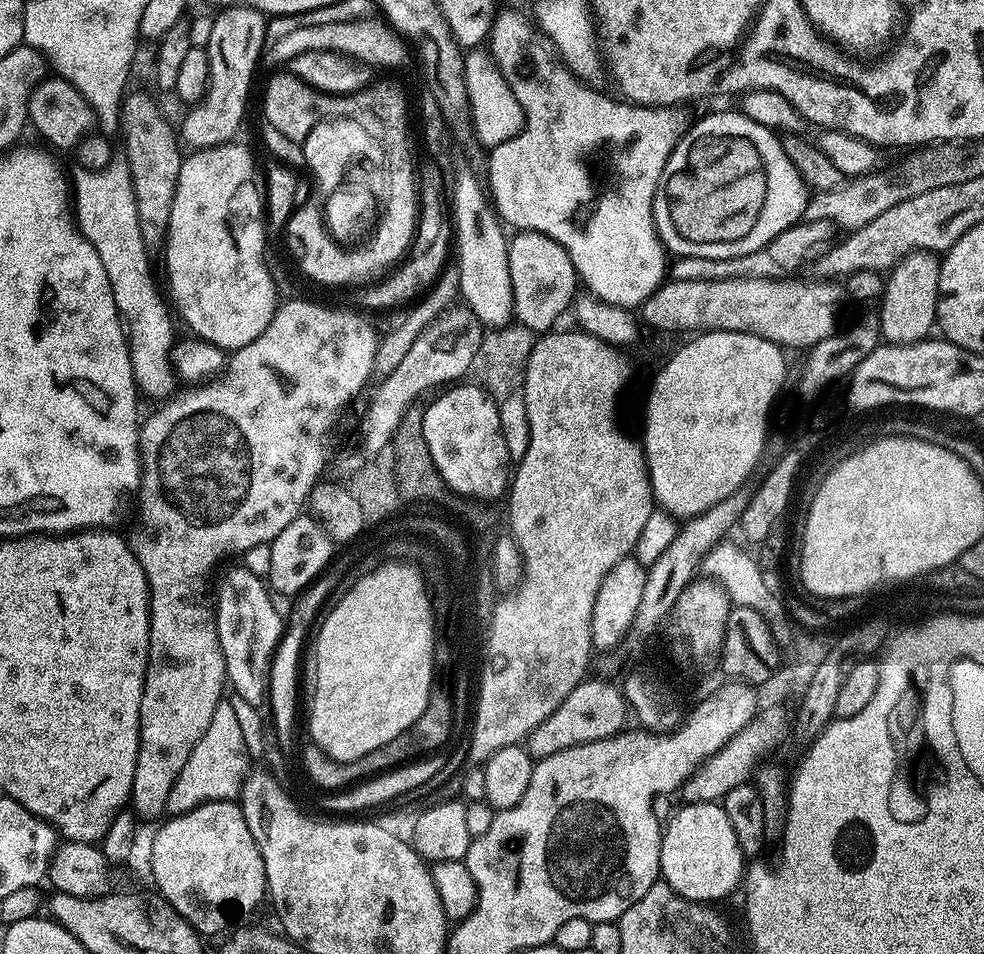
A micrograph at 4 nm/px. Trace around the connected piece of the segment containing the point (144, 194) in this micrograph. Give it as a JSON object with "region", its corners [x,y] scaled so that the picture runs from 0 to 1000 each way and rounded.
{"region":[[[127,100],[126,111],[122,114],[122,134],[126,138],[124,158],[130,164],[131,177],[134,179],[144,251],[151,265],[162,265],[171,249],[173,220],[177,216],[177,203],[183,181],[185,151],[181,146],[180,135],[171,131],[171,126],[163,118],[162,111],[150,101]]]}

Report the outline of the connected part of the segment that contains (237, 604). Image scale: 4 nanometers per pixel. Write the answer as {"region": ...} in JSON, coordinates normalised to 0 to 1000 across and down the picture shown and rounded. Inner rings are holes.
{"region":[[[251,597],[236,600],[224,616],[224,626],[217,629],[220,659],[232,703],[231,716],[253,738],[260,742],[269,737],[274,725],[276,690],[291,657],[287,642],[276,634],[278,628],[273,613],[265,605]]]}

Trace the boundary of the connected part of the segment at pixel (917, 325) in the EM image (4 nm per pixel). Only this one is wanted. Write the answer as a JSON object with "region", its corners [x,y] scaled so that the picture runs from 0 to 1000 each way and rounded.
{"region":[[[925,264],[901,286],[898,309],[892,316],[894,351],[903,361],[931,361],[951,340],[951,318],[955,311],[953,291],[956,269],[950,264]]]}

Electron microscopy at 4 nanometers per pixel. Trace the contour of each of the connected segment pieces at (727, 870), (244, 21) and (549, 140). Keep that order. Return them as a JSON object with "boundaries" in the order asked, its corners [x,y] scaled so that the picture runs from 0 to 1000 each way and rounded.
{"boundaries":[[[[731,842],[695,843],[688,846],[674,868],[675,877],[669,881],[669,914],[674,926],[682,929],[690,939],[708,945],[728,945],[724,943],[732,943],[742,938],[748,930],[753,930],[758,898],[750,887],[750,878],[746,878],[746,866],[742,866],[742,857],[738,857]]],[[[243,3],[239,8],[230,8],[221,12],[221,14],[215,17],[216,31],[213,32],[213,42],[209,49],[211,64],[213,65],[211,95],[207,97],[206,105],[192,116],[195,118],[188,124],[187,131],[182,131],[181,134],[186,150],[190,154],[192,151],[192,156],[195,157],[231,151],[239,144],[236,142],[243,136],[244,129],[248,126],[248,112],[252,109],[252,95],[256,92],[256,79],[260,75],[260,66],[262,68],[265,66],[266,56],[270,49],[268,37],[271,36],[272,29],[268,26],[269,14],[263,13],[261,8],[251,8]]],[[[509,12],[501,23],[498,35],[498,53],[504,64],[504,69],[508,72],[510,82],[518,90],[522,103],[533,113],[533,134],[530,137],[522,145],[510,149],[495,160],[496,182],[500,195],[498,203],[503,219],[513,236],[521,235],[521,240],[535,243],[550,243],[559,249],[563,249],[563,254],[570,256],[579,266],[579,270],[585,280],[586,290],[591,295],[592,301],[595,298],[598,301],[595,303],[607,314],[614,314],[617,319],[632,321],[633,323],[649,324],[654,316],[660,314],[668,302],[677,294],[677,273],[675,277],[677,261],[667,245],[667,231],[663,227],[663,217],[669,199],[669,191],[673,187],[673,178],[677,174],[687,150],[699,138],[705,122],[702,122],[697,115],[698,112],[695,111],[660,111],[635,107],[630,103],[621,105],[620,102],[613,101],[612,97],[605,96],[602,92],[597,92],[593,89],[597,87],[586,83],[581,72],[569,62],[569,53],[561,47],[561,41],[553,37],[538,18],[537,21],[528,13]]]]}

